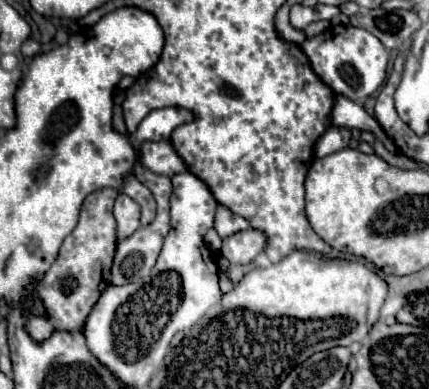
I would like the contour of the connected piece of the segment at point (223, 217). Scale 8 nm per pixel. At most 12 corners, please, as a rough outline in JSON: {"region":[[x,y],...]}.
{"region":[[217,207],[215,231],[221,239],[249,229],[243,217]]}

